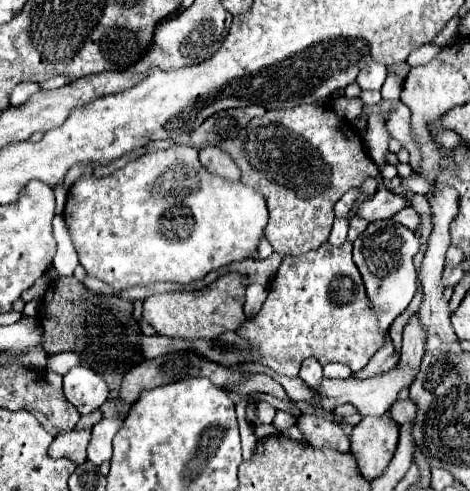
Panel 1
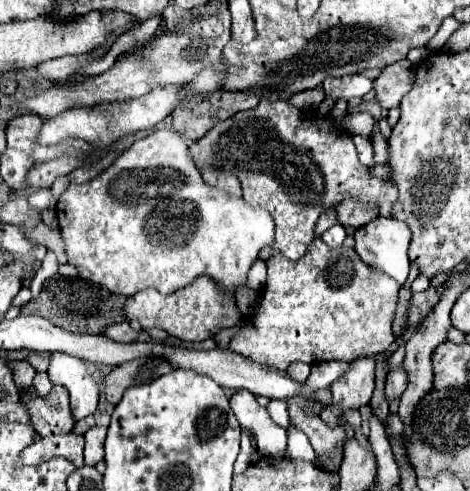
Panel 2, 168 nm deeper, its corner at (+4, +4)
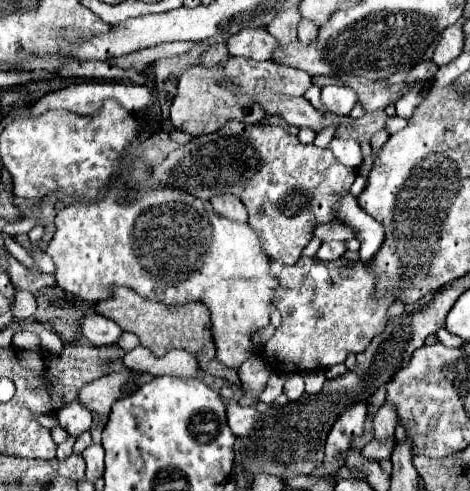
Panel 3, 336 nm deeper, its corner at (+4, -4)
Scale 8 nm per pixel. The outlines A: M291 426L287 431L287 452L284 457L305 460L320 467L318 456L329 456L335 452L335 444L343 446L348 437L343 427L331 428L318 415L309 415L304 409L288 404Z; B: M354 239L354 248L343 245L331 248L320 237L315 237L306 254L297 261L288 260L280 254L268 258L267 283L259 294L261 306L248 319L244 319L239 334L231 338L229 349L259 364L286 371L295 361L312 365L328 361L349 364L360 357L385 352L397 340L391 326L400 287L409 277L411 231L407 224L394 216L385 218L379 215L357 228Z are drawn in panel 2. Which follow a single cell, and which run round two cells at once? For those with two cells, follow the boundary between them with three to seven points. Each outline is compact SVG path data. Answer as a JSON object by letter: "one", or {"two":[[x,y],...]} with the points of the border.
{"A":{"two":[[291,426],[298,427],[307,436],[310,445],[318,455]]},"B":{"two":[[354,248],[354,252],[368,266],[387,274],[400,286]]}}

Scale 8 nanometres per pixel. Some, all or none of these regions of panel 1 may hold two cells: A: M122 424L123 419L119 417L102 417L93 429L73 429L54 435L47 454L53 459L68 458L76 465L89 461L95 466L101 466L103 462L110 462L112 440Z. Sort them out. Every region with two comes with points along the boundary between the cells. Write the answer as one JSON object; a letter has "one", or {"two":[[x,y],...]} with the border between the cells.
{"A":{"two":[[92,429],[85,450],[87,460]]}}

